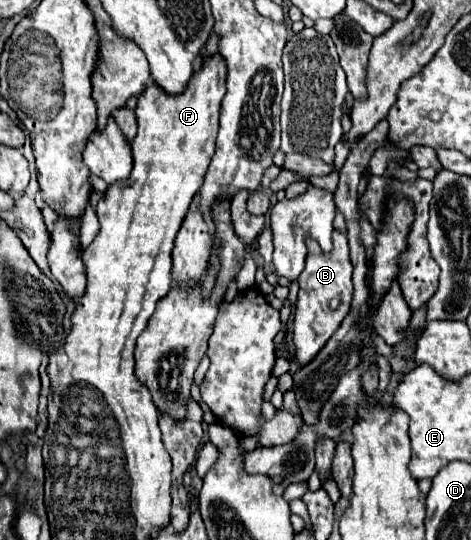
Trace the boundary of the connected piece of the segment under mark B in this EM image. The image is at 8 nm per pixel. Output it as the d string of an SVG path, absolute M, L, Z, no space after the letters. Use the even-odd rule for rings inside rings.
M335 230L333 234L333 250L323 254L315 240L307 240L307 262L305 270L299 276L299 300L295 304L295 320L293 320L293 344L295 344L295 362L299 368L307 366L325 346L325 342L335 334L341 326L343 318L349 314L351 298L353 298L353 284L351 284L351 260L349 260L349 246L347 236ZM337 298L339 308L331 310L329 300Z

